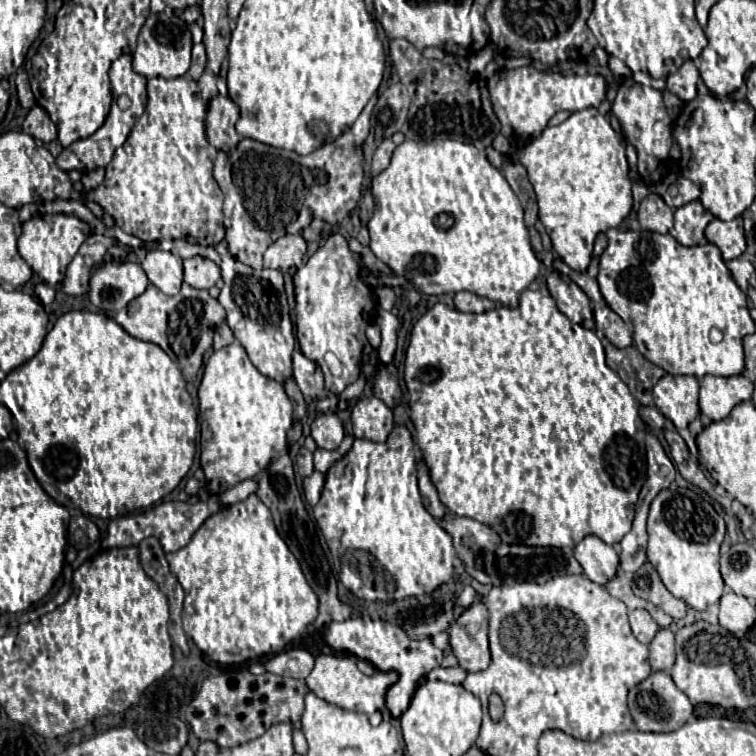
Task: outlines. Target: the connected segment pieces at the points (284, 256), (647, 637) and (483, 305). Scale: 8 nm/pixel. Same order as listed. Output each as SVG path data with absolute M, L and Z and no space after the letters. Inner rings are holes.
M299 233L285 235L277 239L273 245L269 245L263 261L265 261L265 267L287 271L291 267L301 267L305 253L307 253L307 243Z
M635 609L629 613L629 623L633 629L633 635L637 637L637 641L641 641L643 645L649 645L651 639L655 637L655 633L659 631L659 625L651 619L651 615L645 609Z
M459 291L459 293L455 295L453 303L455 303L455 307L457 307L459 311L463 311L463 313L483 313L483 311L487 311L487 309L497 307L497 303L493 303L493 301L485 299L485 297L479 297L479 295L475 295L475 293L469 293L469 291Z

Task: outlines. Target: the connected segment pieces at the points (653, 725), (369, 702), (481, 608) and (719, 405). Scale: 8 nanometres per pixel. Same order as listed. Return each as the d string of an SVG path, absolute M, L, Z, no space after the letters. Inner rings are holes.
M653 671L643 683L639 683L629 691L629 711L639 731L669 733L669 731L677 731L687 723L687 719L693 715L693 705L687 699L687 695L681 689L677 689L669 673Z
M321 654L315 659L315 667L307 677L307 687L321 699L349 709L349 711L359 711L359 713L367 713L373 715L375 711L385 707L385 693L389 689L389 685L397 683L397 673L393 671L377 671L375 675L365 675L357 669L357 657L355 655L347 655L346 657L337 657L333 654Z
M475 601L467 611L449 627L449 645L467 673L477 673L489 667L491 653L487 641L487 607Z
M705 375L699 379L701 395L699 395L699 409L711 421L725 419L735 405L741 401L749 401L753 395L753 383L743 377L715 377Z

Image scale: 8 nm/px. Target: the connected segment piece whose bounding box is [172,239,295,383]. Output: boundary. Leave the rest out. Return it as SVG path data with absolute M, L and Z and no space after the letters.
M177 239L173 244L173 254L181 259L200 255L214 261L221 270L221 277L225 281L219 303L227 311L227 323L235 335L235 339L245 347L251 363L269 379L283 383L291 377L291 355L295 351L295 335L293 323L289 317L289 303L285 293L285 279L283 273L277 275L257 275L255 271L233 256L220 255L213 246L202 246L199 243L189 242L186 239Z

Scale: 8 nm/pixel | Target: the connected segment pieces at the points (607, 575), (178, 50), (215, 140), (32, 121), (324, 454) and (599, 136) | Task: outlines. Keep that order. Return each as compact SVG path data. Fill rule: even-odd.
M587 535L581 543L575 545L575 559L581 563L583 573L597 585L611 581L619 569L617 551L595 535Z
M167 13L151 15L139 33L137 51L133 53L133 69L145 75L147 79L181 77L187 73L191 65L191 47L193 47L193 41L191 41L191 33L185 21L181 21L177 15L167 15Z
M217 95L209 101L207 139L215 149L229 153L231 149L237 147L237 143L241 141L239 133L235 131L237 119L239 119L239 107L229 97Z
M35 105L23 121L23 133L29 133L41 143L51 143L53 139L57 139L57 125L49 119L43 107Z
M317 449L315 453L315 469L321 471L321 473L327 473L327 469L337 463L341 459L341 453L339 451L325 451L325 449Z
M593 107L583 109L583 111L573 113L563 123L559 123L555 127L547 127L537 139L533 139L519 153L519 163L529 173L529 181L537 195L539 219L545 225L545 231L549 233L553 251L573 271L585 273L591 263L593 243L595 243L597 235L619 227L621 221L629 215L631 205L633 205L629 163L625 157L625 147L621 145L617 133L613 131L607 117L601 115L597 109L593 109Z

